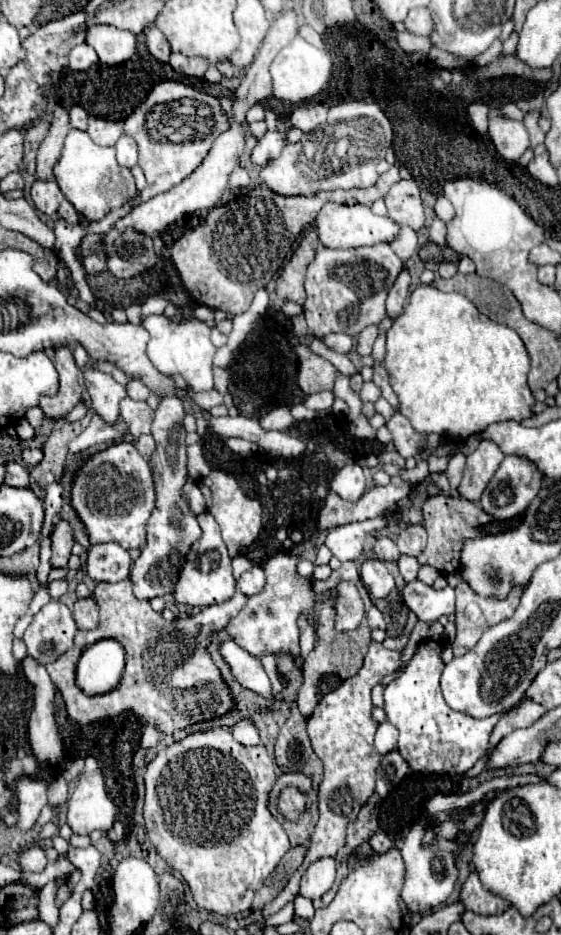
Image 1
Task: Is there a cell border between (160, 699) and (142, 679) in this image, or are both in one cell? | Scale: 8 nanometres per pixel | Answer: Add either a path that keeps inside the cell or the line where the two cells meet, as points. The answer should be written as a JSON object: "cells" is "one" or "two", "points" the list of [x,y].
{"cells":"one","points":[[146,693]]}

